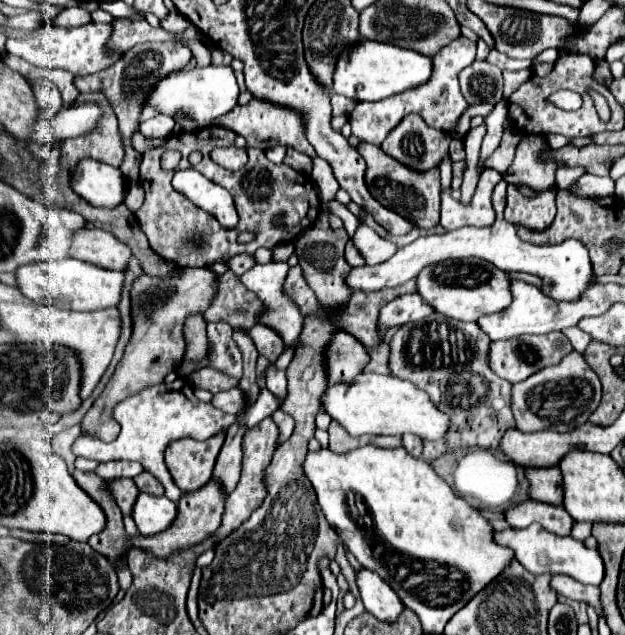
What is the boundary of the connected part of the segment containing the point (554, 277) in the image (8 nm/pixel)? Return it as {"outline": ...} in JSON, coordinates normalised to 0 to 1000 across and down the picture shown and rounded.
{"outline":[[[798,340],[792,346],[792,353],[786,353],[779,359],[747,356],[747,359],[734,359],[734,362],[725,362],[725,365],[715,365],[706,372],[699,372],[699,369],[677,372],[677,375],[638,391],[632,403],[626,403],[622,409],[616,409],[603,419],[565,422],[555,435],[555,447],[568,457],[584,457],[584,460],[629,454],[629,450],[638,450],[638,447],[664,438],[674,428],[674,422],[680,422],[686,416],[696,416],[706,409],[734,409],[734,406],[750,406],[750,403],[779,409],[808,428],[846,428],[846,431],[866,435],[872,444],[869,460],[875,466],[885,466],[888,472],[923,472],[926,463],[946,450],[946,438],[949,438],[942,397],[930,384],[930,378],[910,375],[891,387],[856,387],[846,381],[834,381],[824,356]]]}

